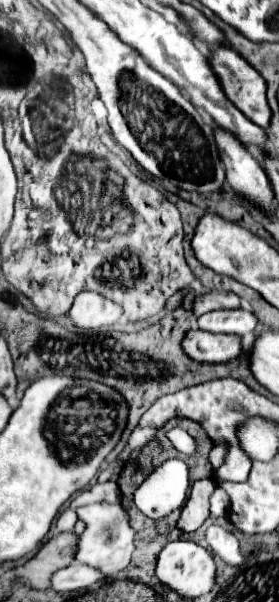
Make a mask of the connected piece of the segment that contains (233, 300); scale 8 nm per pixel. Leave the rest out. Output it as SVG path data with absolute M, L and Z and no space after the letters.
M208 292L202 296L196 296L192 302L194 316L202 316L204 312L212 310L224 310L224 308L240 308L240 298L234 292Z

